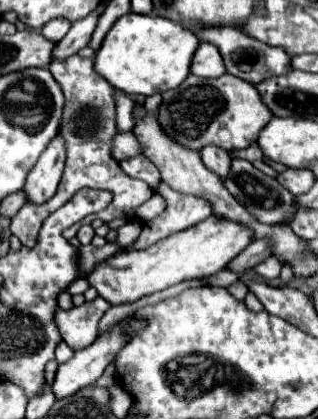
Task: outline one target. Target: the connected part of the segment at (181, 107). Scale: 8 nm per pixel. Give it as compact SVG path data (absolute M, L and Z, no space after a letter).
M224 73L216 79L188 75L186 81L176 89L164 91L162 105L158 109L158 119L164 131L174 141L180 141L180 145L184 145L186 149L200 151L204 145L214 143L224 147L226 151L236 151L246 149L258 139L260 129L268 125L272 113L264 105L254 85L230 73Z

